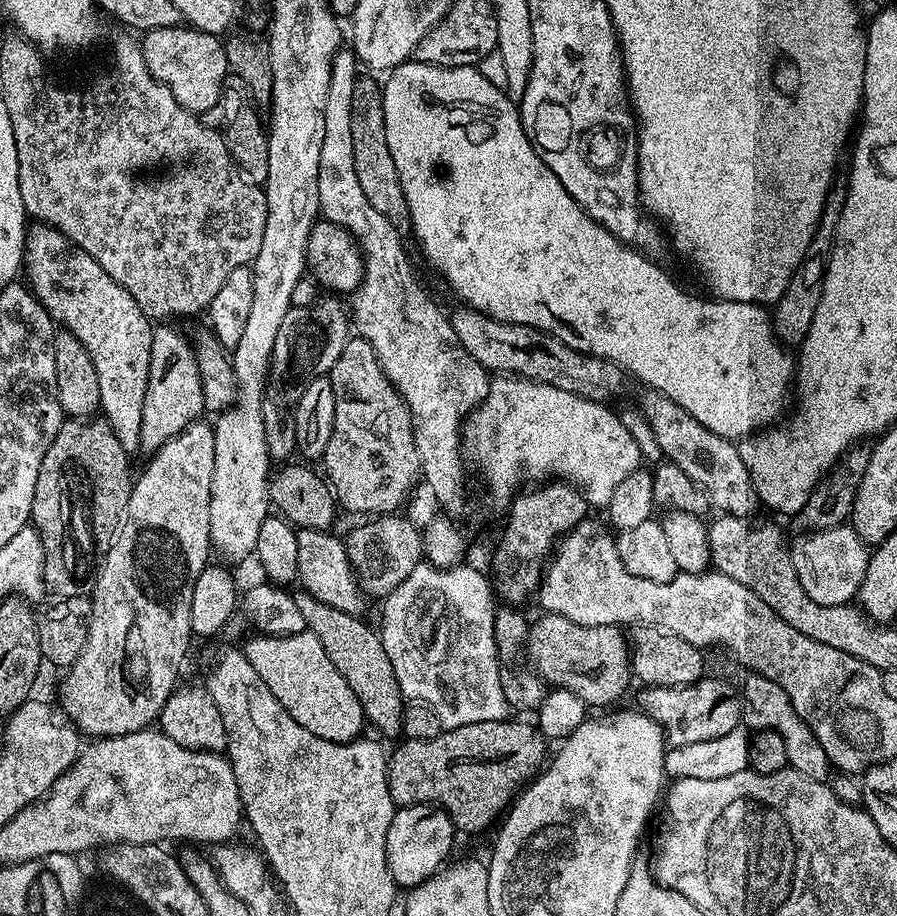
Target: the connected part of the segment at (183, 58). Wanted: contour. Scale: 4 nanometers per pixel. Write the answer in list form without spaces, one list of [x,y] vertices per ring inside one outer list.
[[[179,24],[145,33],[141,48],[148,69],[170,89],[184,109],[197,114],[215,109],[220,100],[221,86],[229,73],[224,43],[219,37]]]

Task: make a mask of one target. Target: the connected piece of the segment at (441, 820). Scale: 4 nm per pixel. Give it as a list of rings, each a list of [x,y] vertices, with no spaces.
[[[411,804],[405,808],[397,807],[394,818],[390,822],[390,830],[386,830],[386,866],[390,866],[392,881],[397,889],[411,890],[420,884],[425,884],[445,867],[448,855],[452,852],[452,843],[458,837],[458,829],[453,824],[445,808],[437,808],[434,804]]]

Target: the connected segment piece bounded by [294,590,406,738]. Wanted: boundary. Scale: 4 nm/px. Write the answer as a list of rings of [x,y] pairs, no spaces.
[[[306,591],[295,593],[296,605],[306,618],[307,631],[312,632],[322,642],[322,650],[330,654],[330,662],[334,662],[334,670],[338,670],[346,684],[358,698],[362,706],[365,721],[384,735],[392,738],[400,736],[402,732],[402,716],[406,701],[401,694],[394,675],[394,668],[387,657],[385,647],[382,646],[379,633],[372,627],[366,626],[357,616],[346,614],[342,610],[334,610],[334,606],[326,606],[318,602]]]

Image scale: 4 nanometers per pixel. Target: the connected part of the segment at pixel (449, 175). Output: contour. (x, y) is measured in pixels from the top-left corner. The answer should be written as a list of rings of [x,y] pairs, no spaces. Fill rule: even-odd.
[[[412,58],[387,73],[385,80],[388,81],[383,81],[382,95],[384,97],[384,117],[386,118],[386,146],[390,146],[390,150],[394,154],[394,166],[404,164],[404,172],[436,172],[436,266],[438,266],[438,271],[448,279],[449,286],[464,299],[461,301],[465,305],[477,308],[479,312],[484,312],[487,316],[493,316],[495,320],[510,322],[511,324],[525,324],[531,328],[548,332],[554,338],[558,338],[563,344],[570,346],[574,350],[578,350],[584,356],[597,356],[603,360],[614,362],[631,379],[633,376],[634,379],[641,380],[641,385],[644,388],[658,390],[663,396],[670,398],[670,402],[682,406],[682,410],[686,410],[686,414],[690,414],[695,420],[702,422],[702,426],[706,426],[706,430],[714,430],[714,434],[718,434],[726,440],[733,442],[739,441],[741,438],[750,436],[754,432],[759,432],[769,426],[775,425],[785,415],[784,399],[787,396],[789,399],[790,396],[790,385],[794,380],[794,360],[791,355],[788,357],[788,352],[784,349],[787,347],[781,343],[776,335],[776,331],[772,328],[772,318],[767,307],[751,304],[750,302],[734,302],[733,300],[721,300],[719,298],[707,298],[708,300],[703,300],[700,296],[691,296],[690,293],[683,292],[658,265],[651,264],[648,261],[651,259],[645,253],[633,248],[631,244],[623,244],[617,236],[610,234],[610,230],[606,230],[601,224],[594,222],[594,218],[590,218],[590,214],[586,214],[586,210],[582,210],[582,206],[578,206],[578,202],[574,202],[574,198],[570,198],[570,194],[566,192],[566,186],[562,186],[562,182],[558,182],[554,170],[550,170],[550,166],[546,166],[546,162],[542,162],[540,153],[536,151],[536,148],[526,134],[526,130],[522,126],[519,107],[508,97],[507,91],[488,82],[476,66],[443,68],[440,64],[422,64],[419,60]]]

